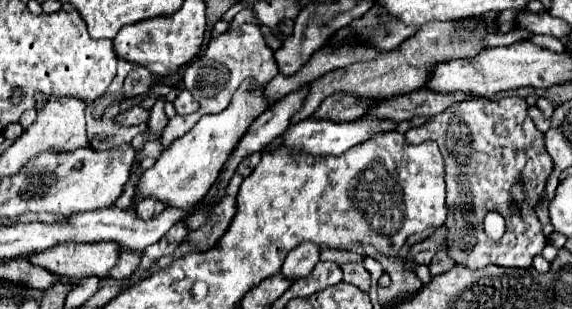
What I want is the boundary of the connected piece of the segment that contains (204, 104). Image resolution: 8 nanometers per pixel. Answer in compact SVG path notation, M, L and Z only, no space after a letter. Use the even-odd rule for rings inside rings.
M245 23L245 25L229 29L227 33L221 33L219 37L211 39L207 51L201 57L197 57L185 69L185 75L183 75L185 89L191 91L193 97L201 101L201 107L193 115L175 115L169 119L161 135L163 146L166 149L175 139L185 135L201 119L201 115L223 111L229 105L229 101L231 101L231 97L237 91L237 87L239 87L241 81L253 79L259 85L267 85L277 73L279 73L279 67L275 63L273 51L265 43L265 39L261 35L261 29L257 25Z

